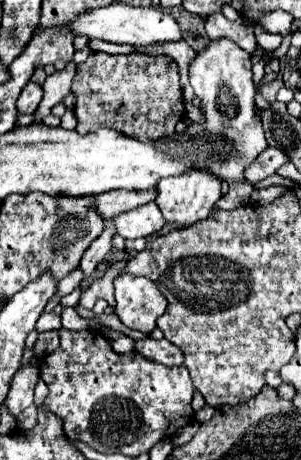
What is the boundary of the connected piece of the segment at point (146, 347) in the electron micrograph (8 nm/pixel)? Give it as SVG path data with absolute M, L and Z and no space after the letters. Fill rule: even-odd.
M146 338L146 340L138 340L136 342L136 352L140 352L142 356L166 364L166 366L180 366L184 364L184 352L180 352L180 348L176 348L176 344L172 344L170 340L162 338L162 340L154 340L154 338Z

